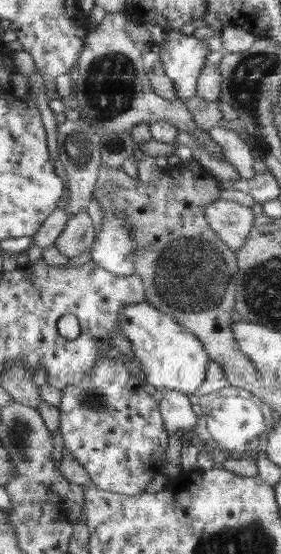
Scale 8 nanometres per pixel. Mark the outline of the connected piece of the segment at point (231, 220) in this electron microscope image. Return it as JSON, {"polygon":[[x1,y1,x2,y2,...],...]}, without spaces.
{"polygon":[[218,199,209,204,207,219,216,235,234,252,246,246,248,236,255,223,255,215,250,207,238,202]]}

